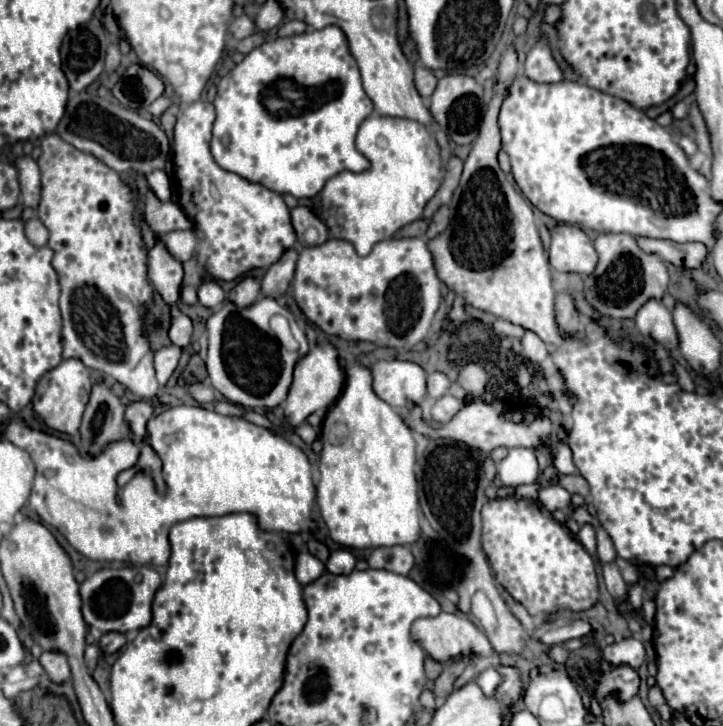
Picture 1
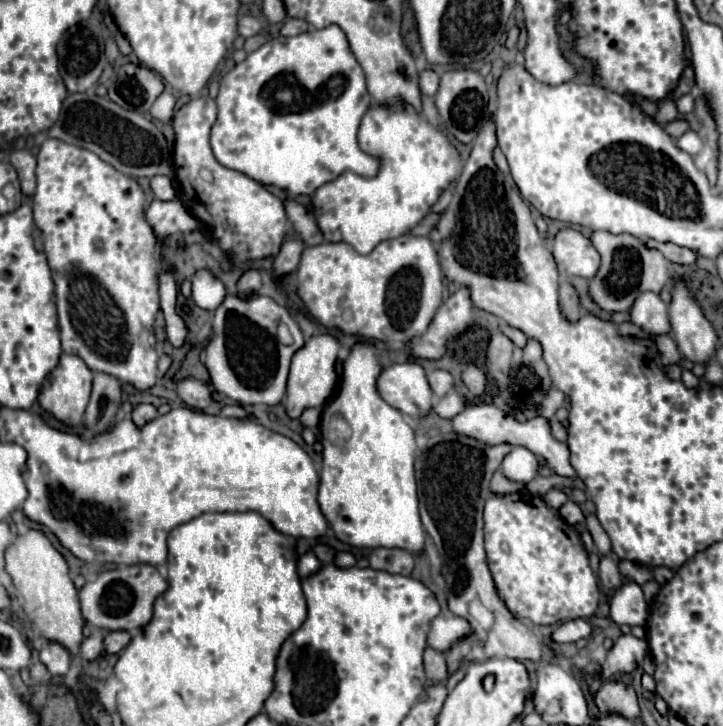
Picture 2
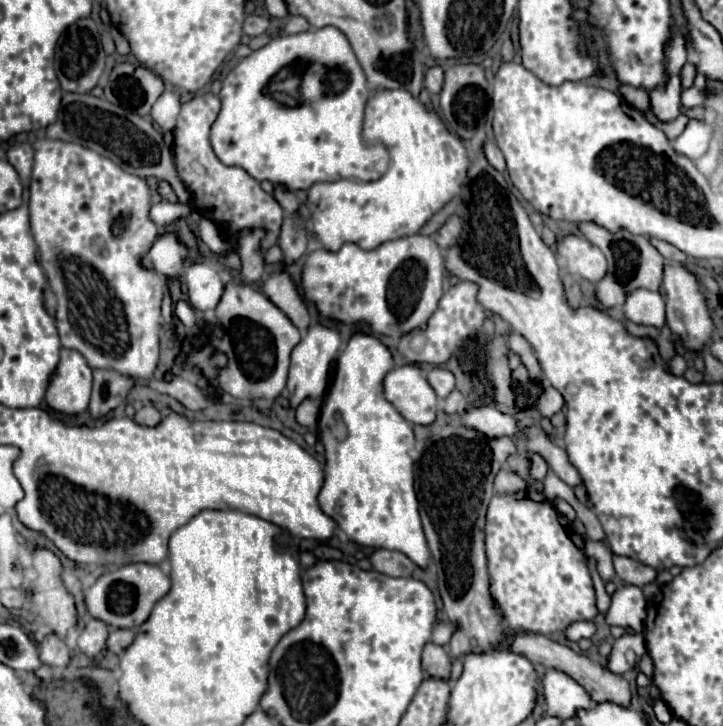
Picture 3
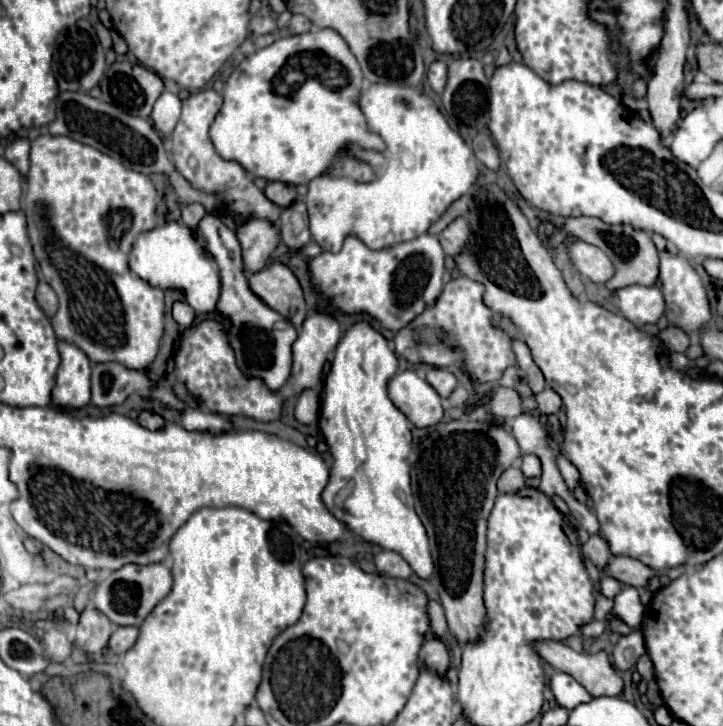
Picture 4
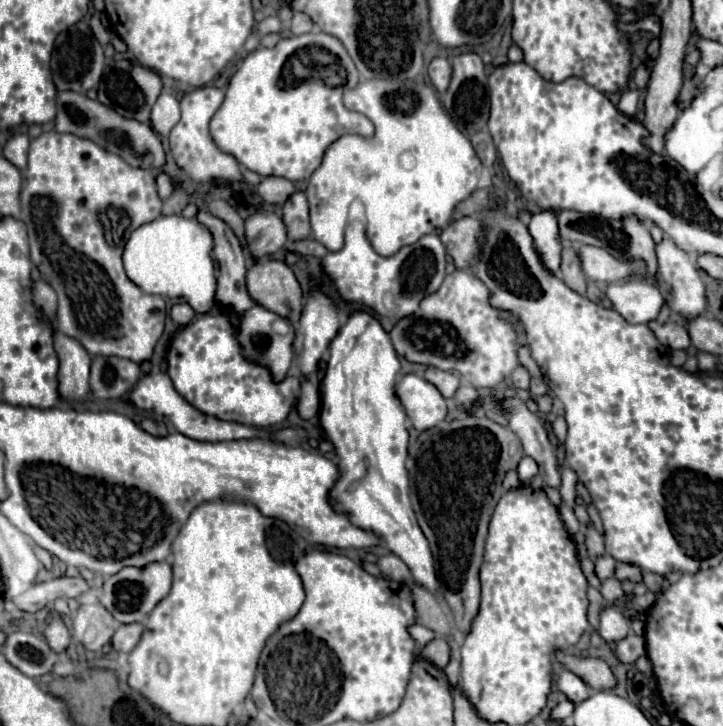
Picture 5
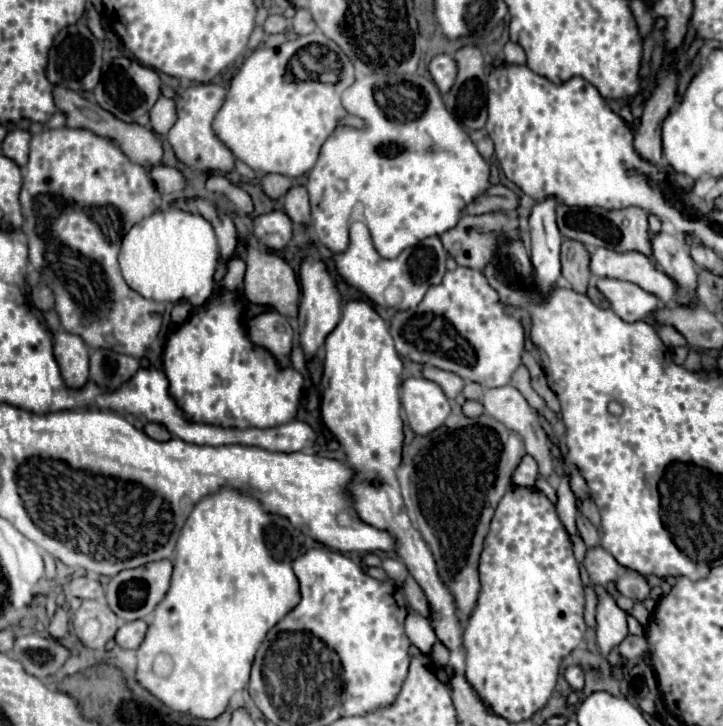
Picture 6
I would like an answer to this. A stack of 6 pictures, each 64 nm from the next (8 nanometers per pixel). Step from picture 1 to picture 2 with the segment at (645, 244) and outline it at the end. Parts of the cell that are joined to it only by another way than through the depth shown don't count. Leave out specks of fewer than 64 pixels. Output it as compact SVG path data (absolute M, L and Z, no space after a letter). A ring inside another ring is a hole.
M648 240L646 242L650 248L658 248L670 262L676 262L676 264L694 264L696 260L696 254L692 250L684 250L684 248L678 248L676 244L660 244L656 240Z

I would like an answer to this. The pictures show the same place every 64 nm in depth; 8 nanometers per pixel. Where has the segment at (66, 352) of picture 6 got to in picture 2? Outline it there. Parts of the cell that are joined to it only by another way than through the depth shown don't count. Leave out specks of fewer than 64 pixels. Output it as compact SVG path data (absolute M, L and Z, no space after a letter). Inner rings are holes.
M60 356L58 368L50 372L40 388L40 406L58 420L76 426L86 410L92 388L92 370L80 356Z

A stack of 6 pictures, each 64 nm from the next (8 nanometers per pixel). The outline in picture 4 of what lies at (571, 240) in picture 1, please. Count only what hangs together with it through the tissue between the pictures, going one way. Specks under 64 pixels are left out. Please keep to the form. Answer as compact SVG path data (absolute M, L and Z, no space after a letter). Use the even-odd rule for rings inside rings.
M576 242L570 246L568 256L570 256L574 268L592 282L604 284L612 278L612 272L616 272L616 268L612 268L612 260L608 260L606 252L602 252L600 248L592 246L592 244Z

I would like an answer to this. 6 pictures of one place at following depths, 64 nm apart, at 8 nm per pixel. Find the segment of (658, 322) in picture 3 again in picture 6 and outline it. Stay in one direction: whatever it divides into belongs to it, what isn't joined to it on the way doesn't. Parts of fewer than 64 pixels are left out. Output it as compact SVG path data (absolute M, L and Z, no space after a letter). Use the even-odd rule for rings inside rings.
M598 278L596 288L608 298L612 310L626 322L646 320L658 306L658 298L644 292L640 286L624 280Z

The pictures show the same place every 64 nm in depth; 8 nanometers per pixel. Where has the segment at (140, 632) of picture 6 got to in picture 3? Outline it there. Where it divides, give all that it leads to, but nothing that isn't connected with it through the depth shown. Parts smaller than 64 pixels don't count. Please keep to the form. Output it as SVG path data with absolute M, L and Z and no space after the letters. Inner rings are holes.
M118 628L118 630L114 630L114 632L108 636L106 648L108 648L108 652L122 654L122 652L128 648L128 644L132 644L132 640L134 640L134 632L132 632L132 630Z

